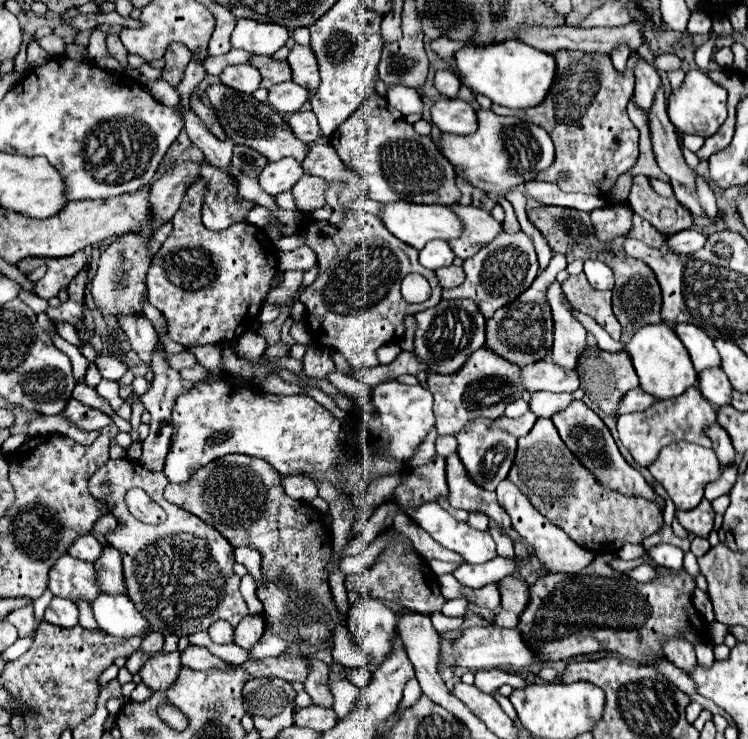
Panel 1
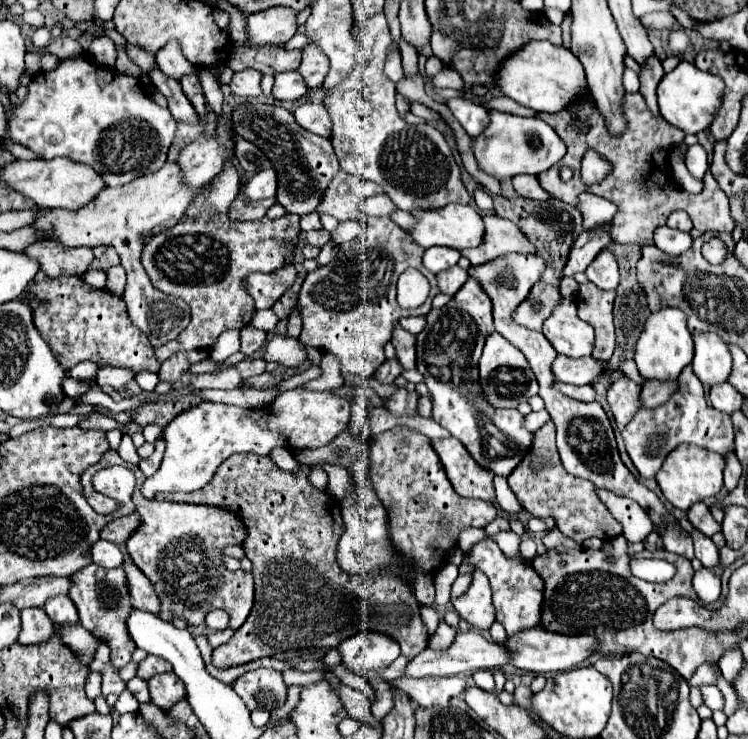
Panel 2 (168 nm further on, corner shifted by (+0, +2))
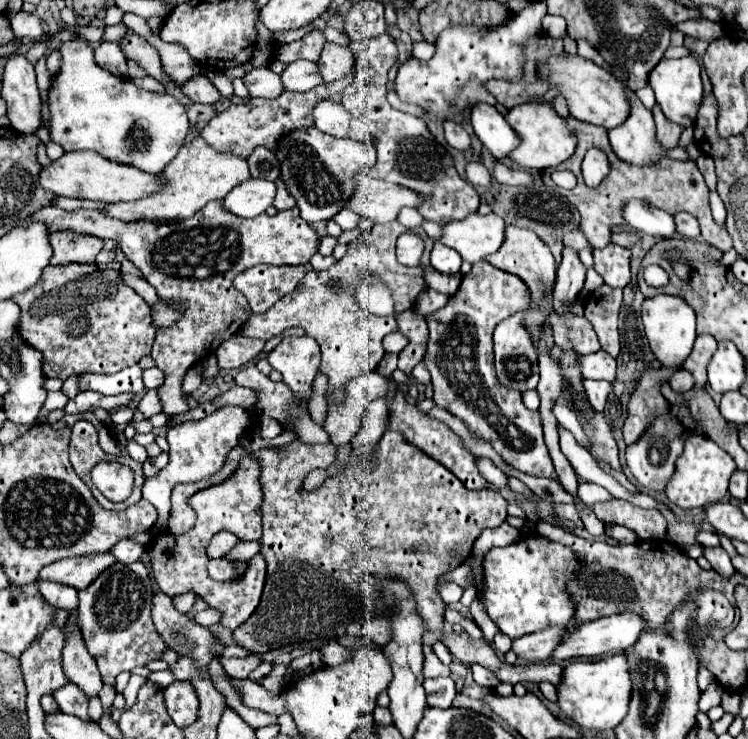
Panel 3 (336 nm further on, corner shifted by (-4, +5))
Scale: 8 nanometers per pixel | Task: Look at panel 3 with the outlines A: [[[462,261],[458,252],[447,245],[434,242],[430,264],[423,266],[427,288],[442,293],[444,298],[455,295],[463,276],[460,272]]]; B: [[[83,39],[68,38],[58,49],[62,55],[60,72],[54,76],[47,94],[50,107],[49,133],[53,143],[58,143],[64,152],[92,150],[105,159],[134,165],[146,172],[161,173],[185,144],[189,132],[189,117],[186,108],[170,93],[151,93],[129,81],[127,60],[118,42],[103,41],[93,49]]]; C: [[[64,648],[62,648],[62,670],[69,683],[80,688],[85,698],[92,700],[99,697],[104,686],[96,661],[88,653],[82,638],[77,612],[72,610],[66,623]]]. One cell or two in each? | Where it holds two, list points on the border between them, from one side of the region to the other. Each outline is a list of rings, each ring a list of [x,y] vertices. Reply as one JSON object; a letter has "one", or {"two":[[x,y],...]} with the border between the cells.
{"A":{"two":[[430,263],[441,272],[459,272]]},"B":{"two":[[95,50],[94,59],[99,66],[118,77],[127,77]]},"C":"one"}

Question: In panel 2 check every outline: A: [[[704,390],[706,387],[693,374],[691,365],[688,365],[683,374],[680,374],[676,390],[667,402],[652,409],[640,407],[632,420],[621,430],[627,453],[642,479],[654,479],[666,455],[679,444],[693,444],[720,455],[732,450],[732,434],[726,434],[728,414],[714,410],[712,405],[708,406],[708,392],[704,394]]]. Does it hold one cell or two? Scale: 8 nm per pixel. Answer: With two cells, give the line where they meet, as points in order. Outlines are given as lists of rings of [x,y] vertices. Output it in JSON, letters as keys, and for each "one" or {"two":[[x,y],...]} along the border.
{"A":"one"}

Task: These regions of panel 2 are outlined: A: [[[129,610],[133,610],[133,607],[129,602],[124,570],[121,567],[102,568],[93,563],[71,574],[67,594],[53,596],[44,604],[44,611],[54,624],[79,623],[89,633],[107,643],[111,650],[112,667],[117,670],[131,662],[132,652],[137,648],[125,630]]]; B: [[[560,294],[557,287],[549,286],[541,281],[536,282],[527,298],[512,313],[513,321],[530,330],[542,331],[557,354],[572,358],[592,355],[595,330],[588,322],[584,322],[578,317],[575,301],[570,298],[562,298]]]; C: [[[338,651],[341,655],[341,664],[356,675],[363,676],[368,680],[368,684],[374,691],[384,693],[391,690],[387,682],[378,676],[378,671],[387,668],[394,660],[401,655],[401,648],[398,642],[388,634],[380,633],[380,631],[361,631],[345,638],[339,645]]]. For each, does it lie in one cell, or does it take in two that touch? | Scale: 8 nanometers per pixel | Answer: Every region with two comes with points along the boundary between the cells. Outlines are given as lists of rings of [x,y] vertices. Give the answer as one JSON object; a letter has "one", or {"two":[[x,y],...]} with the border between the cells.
{"A":{"two":[[67,594],[75,606],[79,622]]},"B":{"two":[[562,298],[555,304],[542,323],[542,330]]},"C":"one"}

